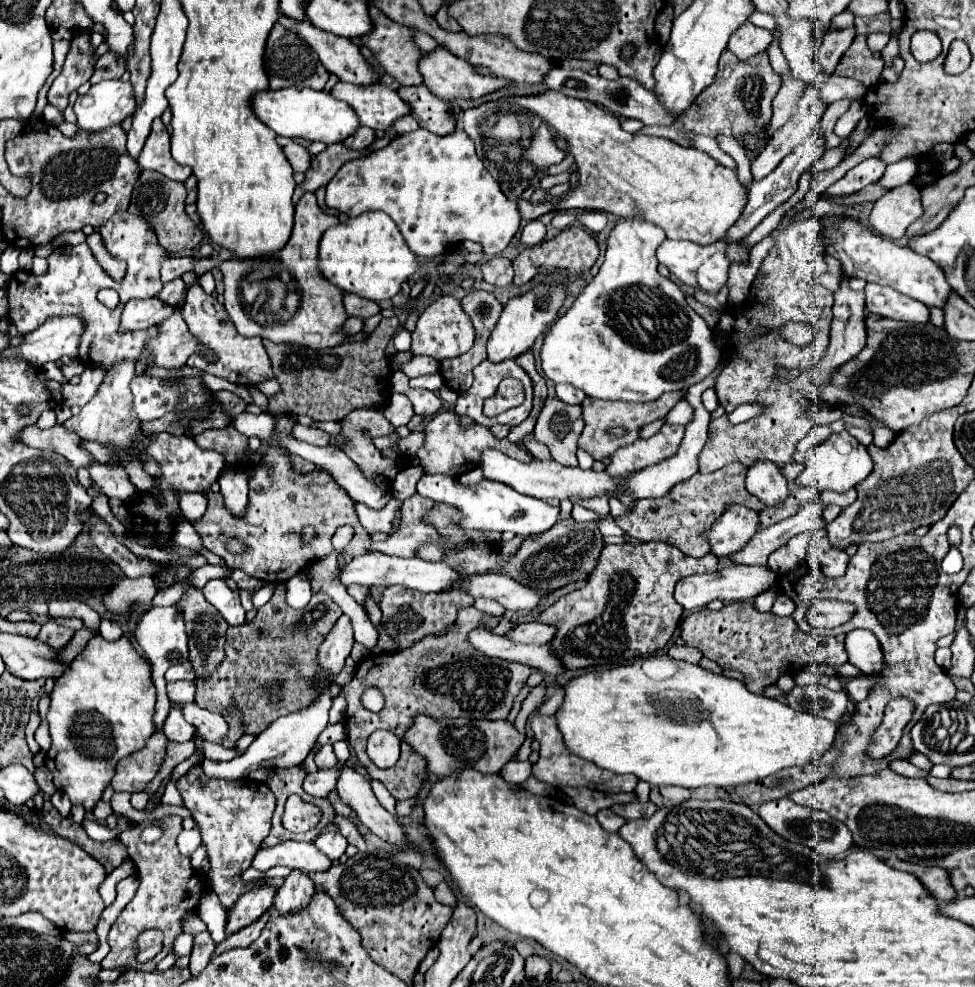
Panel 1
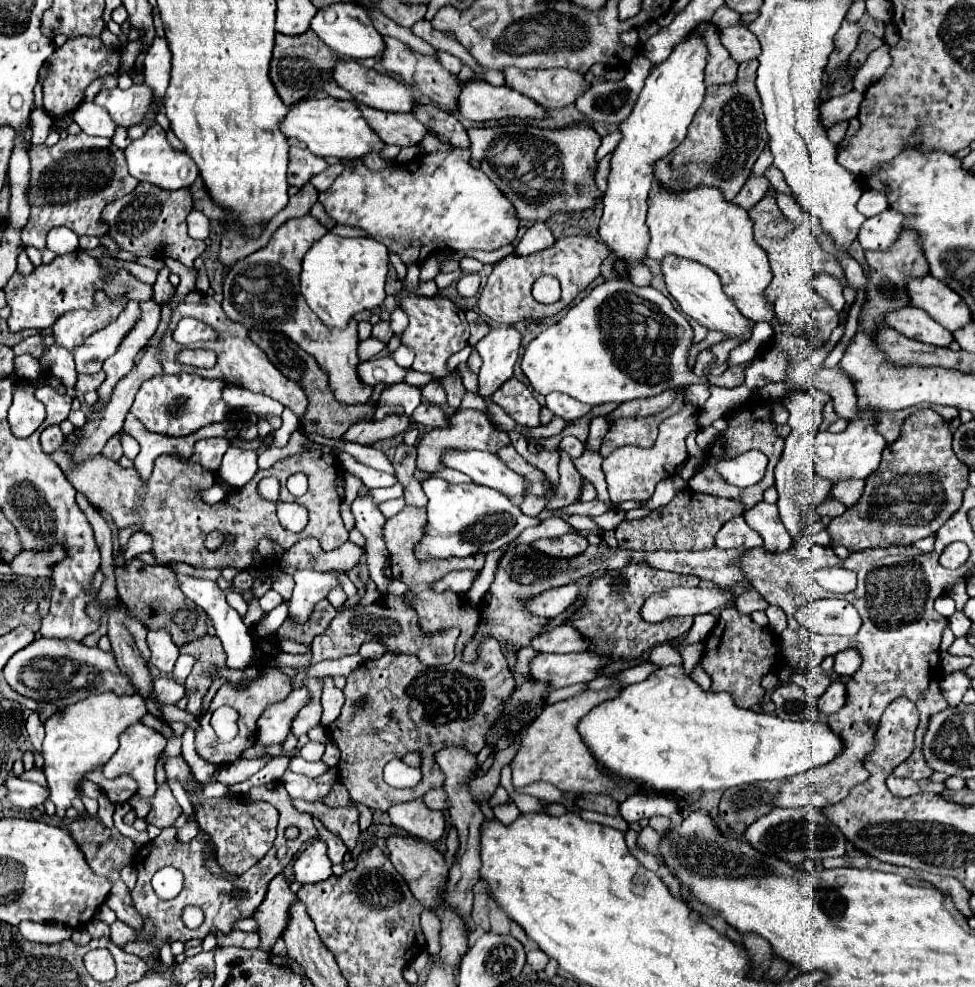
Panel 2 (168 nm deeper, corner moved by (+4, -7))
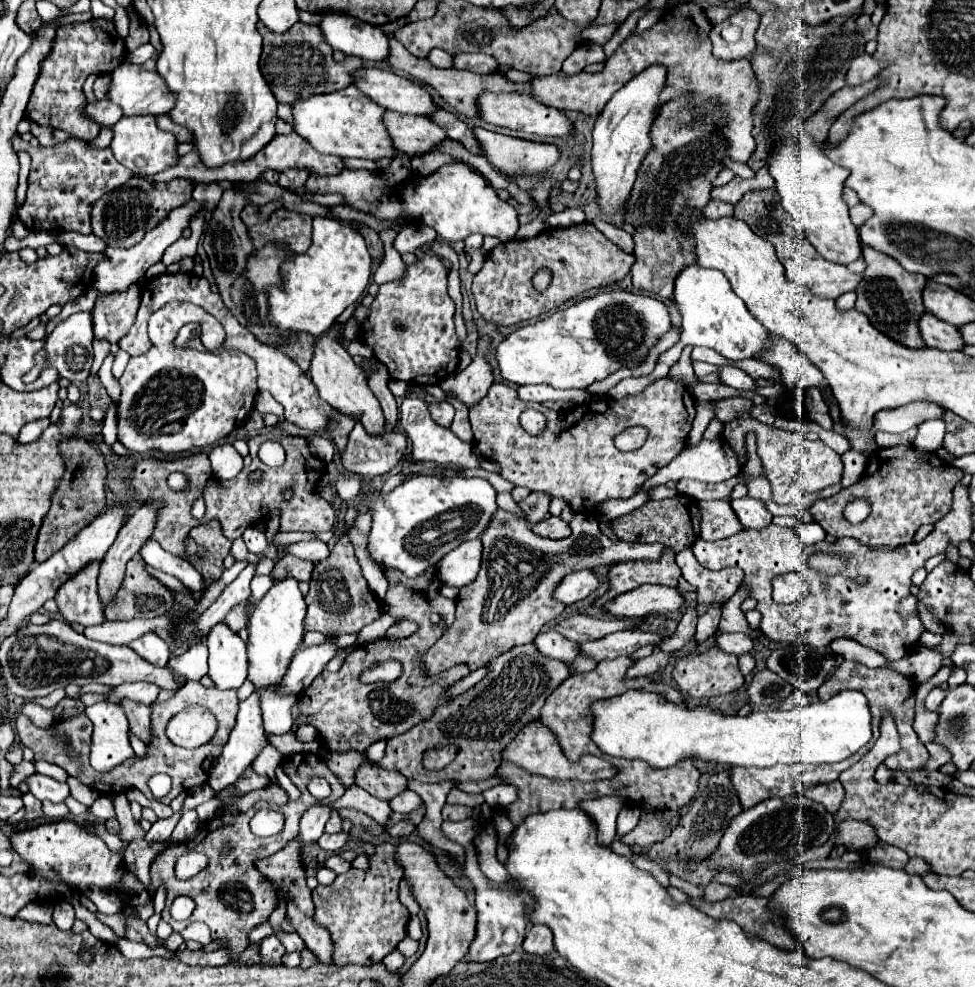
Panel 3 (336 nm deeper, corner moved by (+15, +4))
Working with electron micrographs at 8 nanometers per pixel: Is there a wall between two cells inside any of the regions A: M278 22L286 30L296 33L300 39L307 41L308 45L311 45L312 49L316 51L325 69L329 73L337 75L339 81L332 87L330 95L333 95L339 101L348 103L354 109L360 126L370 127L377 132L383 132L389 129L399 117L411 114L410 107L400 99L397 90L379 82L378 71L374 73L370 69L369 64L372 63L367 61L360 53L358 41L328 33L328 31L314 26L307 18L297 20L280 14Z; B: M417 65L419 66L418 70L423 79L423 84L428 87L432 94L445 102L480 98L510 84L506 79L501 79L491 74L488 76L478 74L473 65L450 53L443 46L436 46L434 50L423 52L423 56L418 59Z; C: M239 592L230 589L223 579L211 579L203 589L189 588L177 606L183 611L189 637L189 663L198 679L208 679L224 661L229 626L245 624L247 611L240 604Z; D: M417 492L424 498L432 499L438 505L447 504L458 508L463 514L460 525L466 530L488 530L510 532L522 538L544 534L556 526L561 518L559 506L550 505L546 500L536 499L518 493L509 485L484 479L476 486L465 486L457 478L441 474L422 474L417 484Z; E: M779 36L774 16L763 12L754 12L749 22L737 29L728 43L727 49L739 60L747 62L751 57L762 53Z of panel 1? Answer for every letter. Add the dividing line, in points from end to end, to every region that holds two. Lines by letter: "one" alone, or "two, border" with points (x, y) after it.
A: two, border (339, 81), (345, 80), (355, 84), (378, 82)
B: one
C: two, border (201, 589), (203, 596), (229, 625)
D: one
E: two, border (749, 22), (751, 21), (757, 26), (766, 28), (774, 37)

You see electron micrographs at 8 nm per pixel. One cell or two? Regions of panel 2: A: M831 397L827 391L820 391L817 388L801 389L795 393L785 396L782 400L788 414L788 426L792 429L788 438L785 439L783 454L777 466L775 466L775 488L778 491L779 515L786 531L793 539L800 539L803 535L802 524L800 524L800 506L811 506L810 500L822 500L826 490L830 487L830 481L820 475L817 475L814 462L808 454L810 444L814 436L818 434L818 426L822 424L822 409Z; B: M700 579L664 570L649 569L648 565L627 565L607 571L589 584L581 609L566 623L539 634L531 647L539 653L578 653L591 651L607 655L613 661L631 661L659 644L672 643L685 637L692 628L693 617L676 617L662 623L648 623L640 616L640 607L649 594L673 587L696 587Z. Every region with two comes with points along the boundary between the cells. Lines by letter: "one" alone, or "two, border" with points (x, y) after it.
A: one
B: two, border (566, 622), (573, 625), (590, 642), (586, 648), (587, 650)

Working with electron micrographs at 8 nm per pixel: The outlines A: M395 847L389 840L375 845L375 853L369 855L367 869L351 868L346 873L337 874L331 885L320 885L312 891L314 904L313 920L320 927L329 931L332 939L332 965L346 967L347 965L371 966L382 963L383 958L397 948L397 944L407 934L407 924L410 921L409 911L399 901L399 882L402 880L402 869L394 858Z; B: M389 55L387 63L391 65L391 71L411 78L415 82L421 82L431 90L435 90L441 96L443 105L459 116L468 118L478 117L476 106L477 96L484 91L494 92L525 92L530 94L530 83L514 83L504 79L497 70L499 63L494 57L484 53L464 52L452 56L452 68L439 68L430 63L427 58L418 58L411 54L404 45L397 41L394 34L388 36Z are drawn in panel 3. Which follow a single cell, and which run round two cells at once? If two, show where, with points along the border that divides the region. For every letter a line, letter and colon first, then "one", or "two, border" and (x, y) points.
A: one
B: two, border (452, 68), (467, 69), (478, 73), (496, 73)

